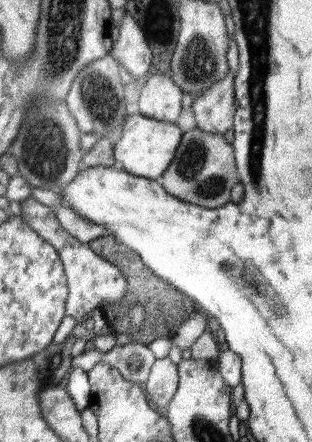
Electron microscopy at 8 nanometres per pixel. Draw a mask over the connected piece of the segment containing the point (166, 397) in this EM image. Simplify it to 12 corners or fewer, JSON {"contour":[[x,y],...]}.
{"contour":[[170,358],[155,359],[143,388],[155,407],[166,407],[179,384]]}

